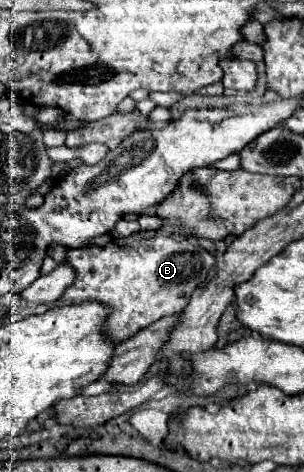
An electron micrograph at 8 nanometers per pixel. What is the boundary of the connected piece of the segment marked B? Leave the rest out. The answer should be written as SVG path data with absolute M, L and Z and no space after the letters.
M164 226L160 230L140 230L130 238L110 240L100 248L92 244L86 248L68 250L62 264L74 270L76 280L64 290L56 304L46 304L46 308L88 300L106 304L112 308L112 312L108 314L104 328L114 342L122 342L130 338L134 330L142 330L142 326L148 326L150 322L180 312L190 300L194 288L206 280L214 258L192 238L182 242L172 240L170 230L174 230L174 226Z

